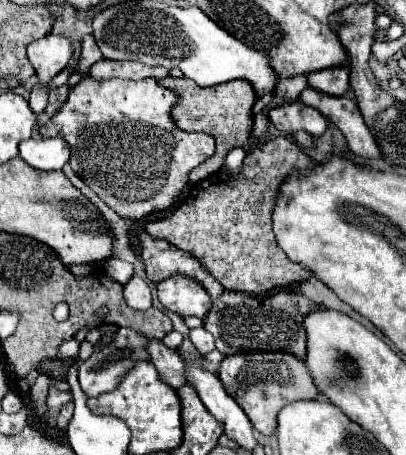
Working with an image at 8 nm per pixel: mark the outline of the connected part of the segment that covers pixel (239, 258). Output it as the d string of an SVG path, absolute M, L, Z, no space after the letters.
M271 139L245 157L239 175L217 171L199 181L191 189L193 195L167 217L149 222L146 231L155 239L167 239L178 249L193 253L225 289L259 295L277 287L297 285L309 279L311 271L291 261L277 245L271 215L287 175L303 173L305 169L307 155L291 139Z

